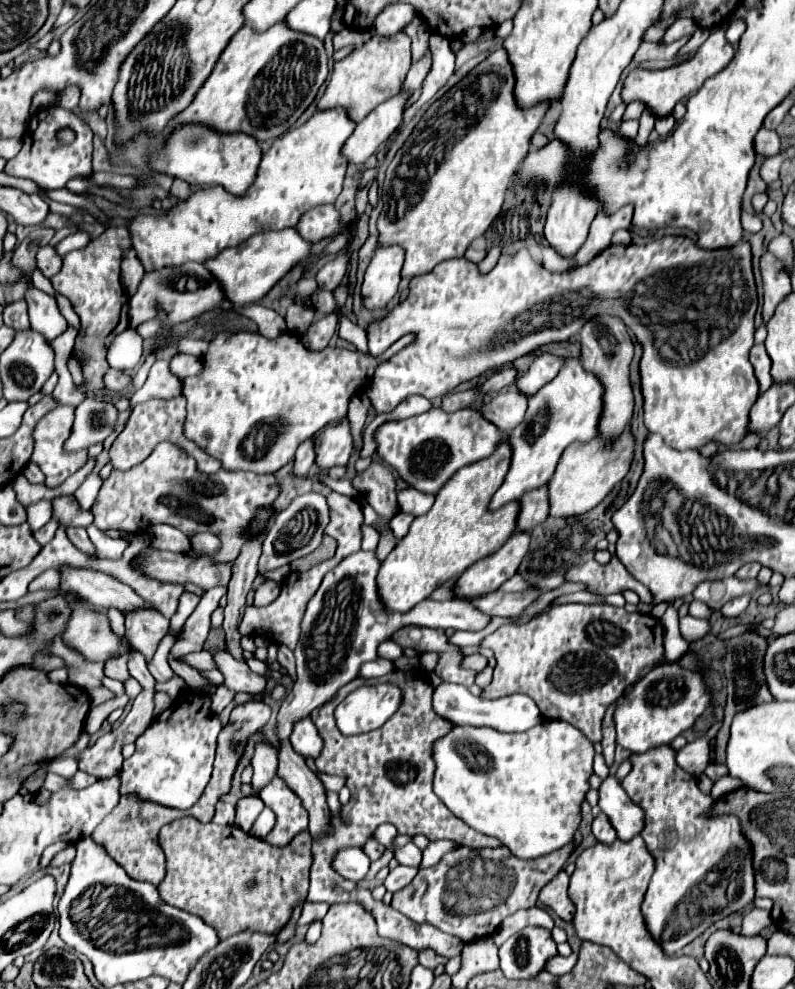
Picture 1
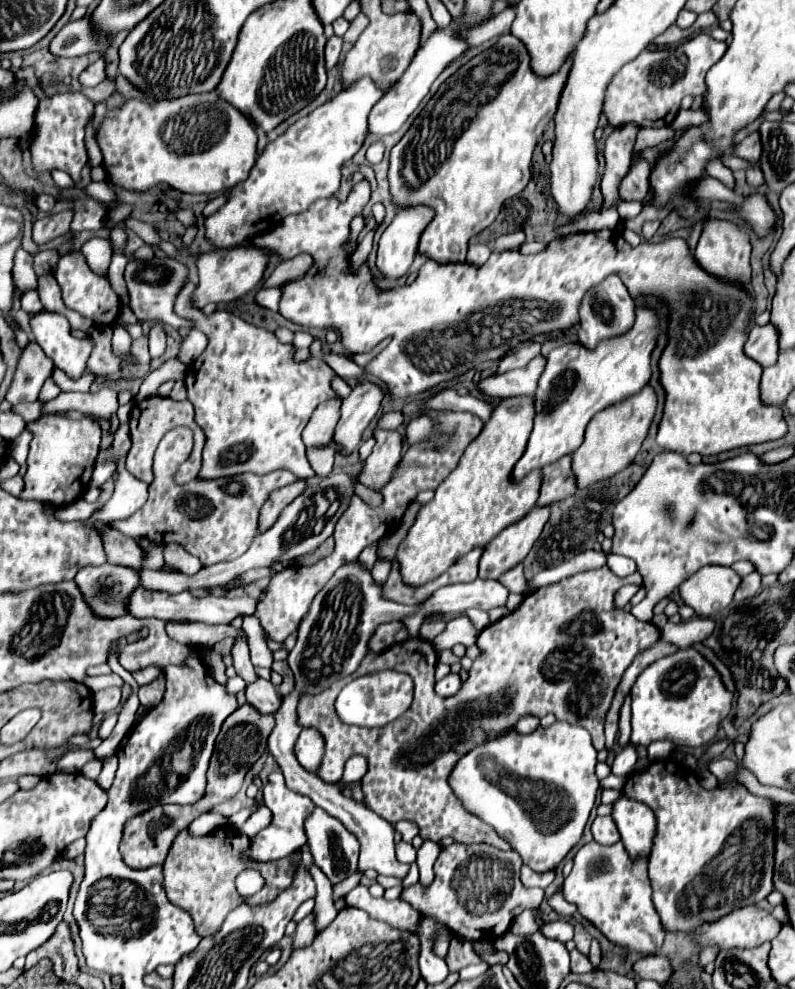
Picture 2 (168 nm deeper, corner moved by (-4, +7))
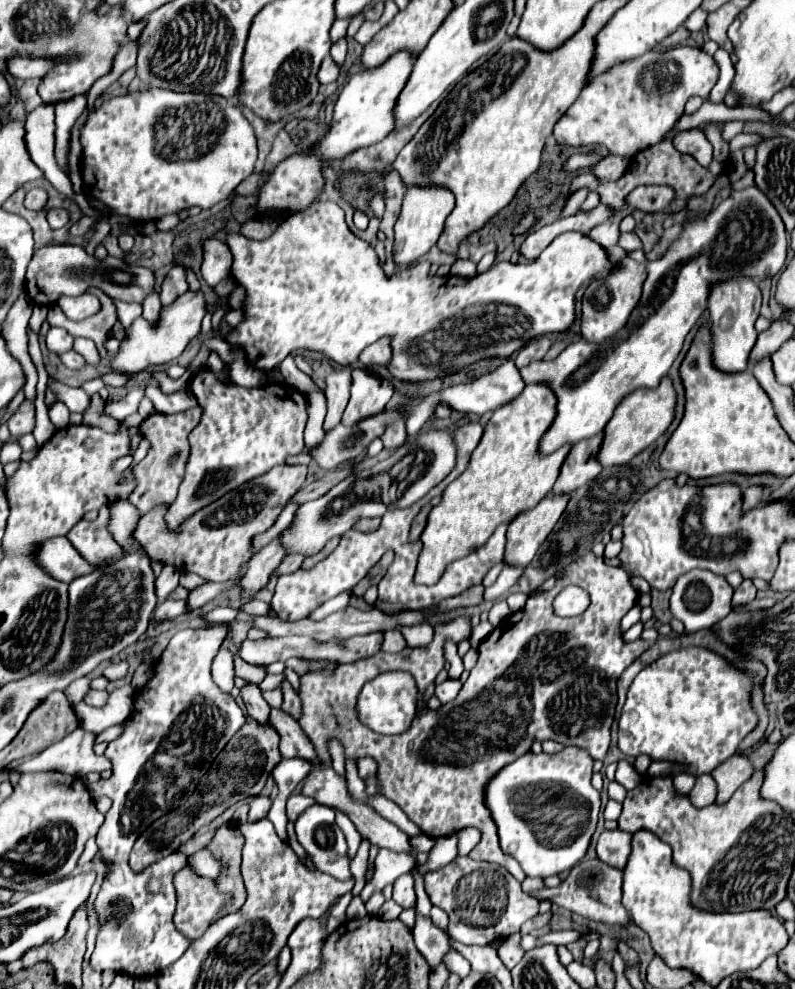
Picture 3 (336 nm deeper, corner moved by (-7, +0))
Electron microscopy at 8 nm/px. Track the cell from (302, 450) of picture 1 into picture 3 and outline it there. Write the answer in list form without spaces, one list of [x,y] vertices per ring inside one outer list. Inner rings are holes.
[[[350,368],[340,370],[340,372],[332,372],[326,378],[326,390],[324,390],[326,400],[328,400],[328,414],[326,414],[326,420],[324,420],[326,432],[330,432],[332,428],[336,428],[340,424],[342,412],[344,412],[348,398],[350,398],[350,384],[352,384]]]

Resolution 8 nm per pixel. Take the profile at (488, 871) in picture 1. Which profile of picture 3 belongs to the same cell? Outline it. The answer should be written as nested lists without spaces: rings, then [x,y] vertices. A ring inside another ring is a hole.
[[[466,856],[462,858],[462,866],[450,862],[448,866],[426,874],[424,884],[430,900],[450,916],[448,934],[462,944],[490,944],[504,940],[538,914],[538,900],[524,894],[520,882],[500,864],[476,862]]]

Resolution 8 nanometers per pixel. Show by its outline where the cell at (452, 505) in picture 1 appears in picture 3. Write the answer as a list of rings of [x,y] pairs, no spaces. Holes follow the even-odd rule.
[[[528,384],[512,402],[500,406],[488,420],[468,468],[448,484],[442,502],[432,508],[420,536],[422,550],[414,574],[416,584],[436,584],[448,564],[480,548],[500,524],[510,524],[520,512],[534,508],[554,486],[570,446],[542,458],[538,444],[556,416],[556,396],[544,384]]]

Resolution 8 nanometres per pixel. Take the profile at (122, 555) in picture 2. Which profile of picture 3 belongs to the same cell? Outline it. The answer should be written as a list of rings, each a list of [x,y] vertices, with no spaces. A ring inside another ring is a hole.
[[[102,506],[94,522],[82,518],[66,534],[66,538],[74,544],[74,548],[92,564],[102,564],[108,560],[114,564],[124,558],[122,548],[116,544],[112,534],[106,530],[106,522],[108,522],[108,508]]]

